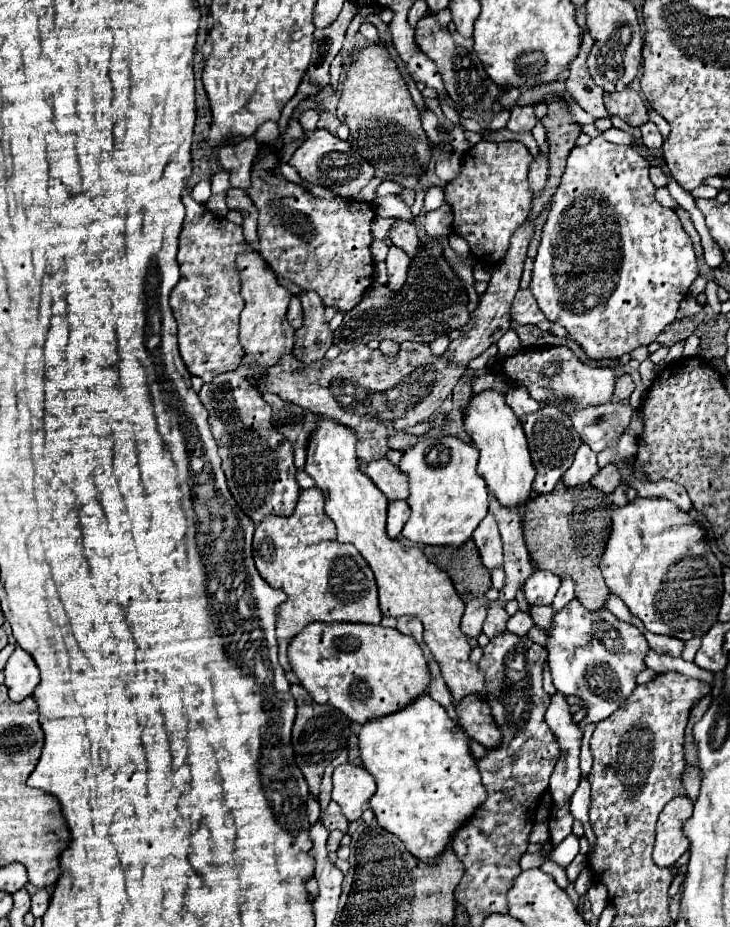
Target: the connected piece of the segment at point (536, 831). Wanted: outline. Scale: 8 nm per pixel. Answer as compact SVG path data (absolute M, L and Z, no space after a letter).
M548 824L534 825L534 827L530 833L529 842L533 843L533 844L550 842L550 833L549 833Z

